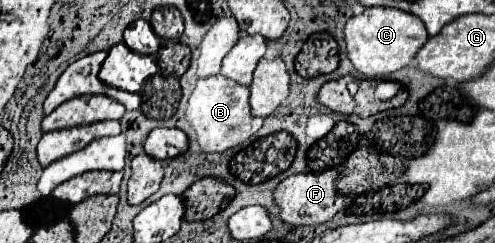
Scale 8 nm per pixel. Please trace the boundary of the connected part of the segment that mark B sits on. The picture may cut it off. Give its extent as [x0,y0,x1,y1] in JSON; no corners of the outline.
[186,74,264,152]

